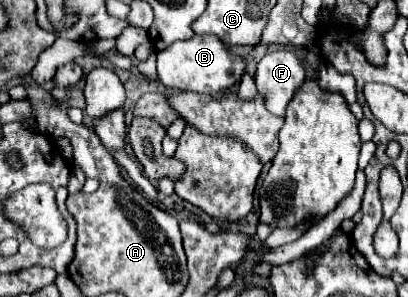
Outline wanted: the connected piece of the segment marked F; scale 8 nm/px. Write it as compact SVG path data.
M275 51L257 63L257 91L265 97L267 109L277 117L283 117L291 97L301 89L303 79L303 59L293 51Z

